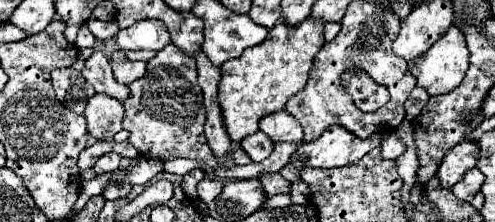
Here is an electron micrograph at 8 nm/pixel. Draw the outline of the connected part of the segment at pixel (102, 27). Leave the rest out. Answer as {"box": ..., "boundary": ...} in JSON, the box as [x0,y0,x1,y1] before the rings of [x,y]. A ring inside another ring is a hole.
{"box":[87,19,119,41],"boundary":[[[89,19],[87,27],[91,29],[91,33],[95,33],[97,39],[107,41],[111,37],[115,37],[119,33],[119,27],[113,21],[99,21],[99,19]]]}

